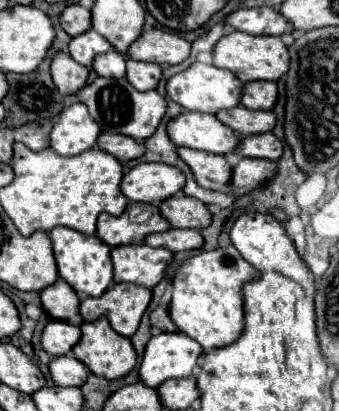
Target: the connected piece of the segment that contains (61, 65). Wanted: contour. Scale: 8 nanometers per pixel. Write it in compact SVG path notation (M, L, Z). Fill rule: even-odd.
M56 52L50 64L50 74L60 94L76 94L86 84L88 68L76 64L76 60L72 60L70 54Z

